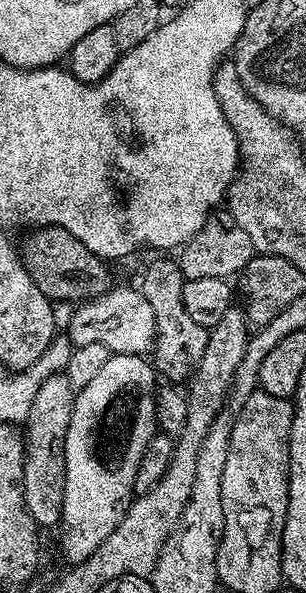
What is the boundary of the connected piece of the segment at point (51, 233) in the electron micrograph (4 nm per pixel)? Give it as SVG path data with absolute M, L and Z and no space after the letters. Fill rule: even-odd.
M37 227L26 235L29 236L26 237L25 244L20 244L19 247L21 260L31 281L35 281L35 289L39 289L39 293L43 293L50 301L77 305L110 290L110 264L95 253L91 253L91 249L87 249L87 245L79 241L79 237L67 233L67 229Z

